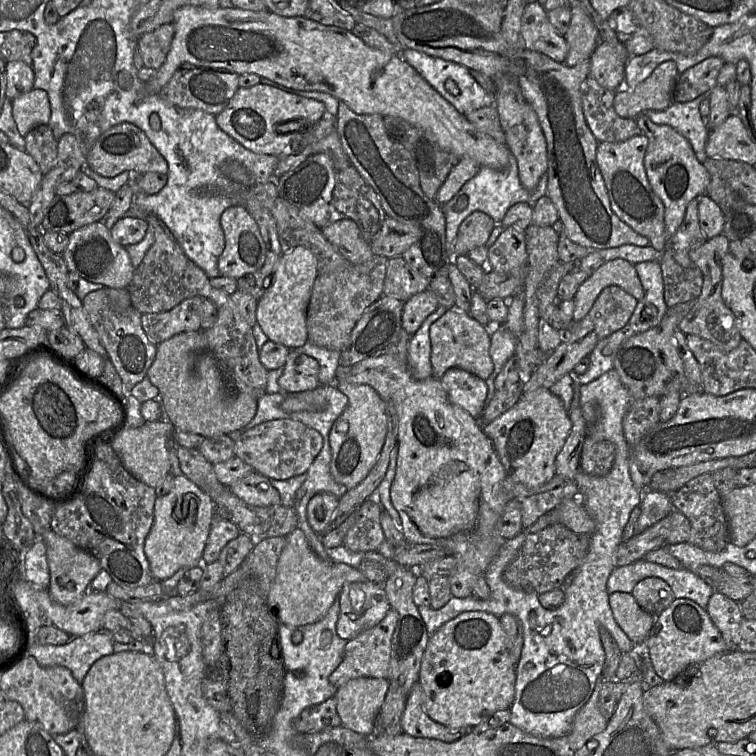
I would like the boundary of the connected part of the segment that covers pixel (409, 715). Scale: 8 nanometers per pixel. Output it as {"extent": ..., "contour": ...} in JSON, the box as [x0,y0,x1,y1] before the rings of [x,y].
{"extent":[401,683,470,742],"contour":[[[416,683],[406,697],[405,709],[401,717],[404,733],[413,737],[453,742],[467,734],[470,728],[452,729],[432,720],[424,710],[424,692]]]}

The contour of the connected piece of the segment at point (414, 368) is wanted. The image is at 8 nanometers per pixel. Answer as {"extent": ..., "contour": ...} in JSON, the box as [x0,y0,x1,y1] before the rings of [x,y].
{"extent":[408,305,448,380],"contour":[[[439,305],[422,323],[415,334],[410,337],[408,344],[408,367],[412,377],[424,380],[432,376],[430,327],[442,317],[448,308]]]}

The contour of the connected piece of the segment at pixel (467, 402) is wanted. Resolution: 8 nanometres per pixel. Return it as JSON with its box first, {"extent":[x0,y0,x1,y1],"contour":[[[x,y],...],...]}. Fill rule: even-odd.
{"extent":[440,368,487,419],"contour":[[[461,368],[448,369],[440,379],[449,400],[479,419],[487,405],[486,381]]]}

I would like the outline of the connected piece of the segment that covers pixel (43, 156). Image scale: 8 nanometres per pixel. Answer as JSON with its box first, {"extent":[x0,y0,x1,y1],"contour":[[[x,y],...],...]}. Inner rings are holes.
{"extent":[24,126,58,175],"contour":[[[36,126],[24,138],[24,151],[35,160],[43,175],[48,173],[55,165],[58,154],[58,140],[50,126]]]}

